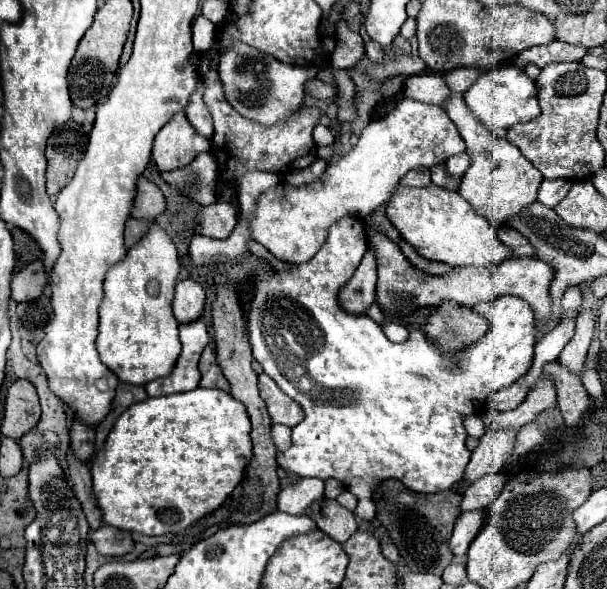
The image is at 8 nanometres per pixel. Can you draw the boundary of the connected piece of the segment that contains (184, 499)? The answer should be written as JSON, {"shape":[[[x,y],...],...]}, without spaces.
{"shape":[[[196,388],[192,392],[180,392],[172,396],[160,396],[160,398],[148,398],[144,402],[138,402],[130,406],[114,424],[112,432],[108,434],[106,448],[98,452],[96,460],[92,462],[92,482],[94,482],[94,494],[98,498],[98,506],[104,512],[104,524],[112,524],[116,528],[128,530],[128,532],[140,532],[146,536],[160,536],[170,532],[180,532],[198,522],[200,518],[212,514],[222,506],[222,502],[232,494],[232,490],[240,484],[246,466],[252,460],[252,442],[250,442],[250,418],[246,414],[246,406],[232,398],[230,394],[222,390],[210,390],[210,388]]]}

